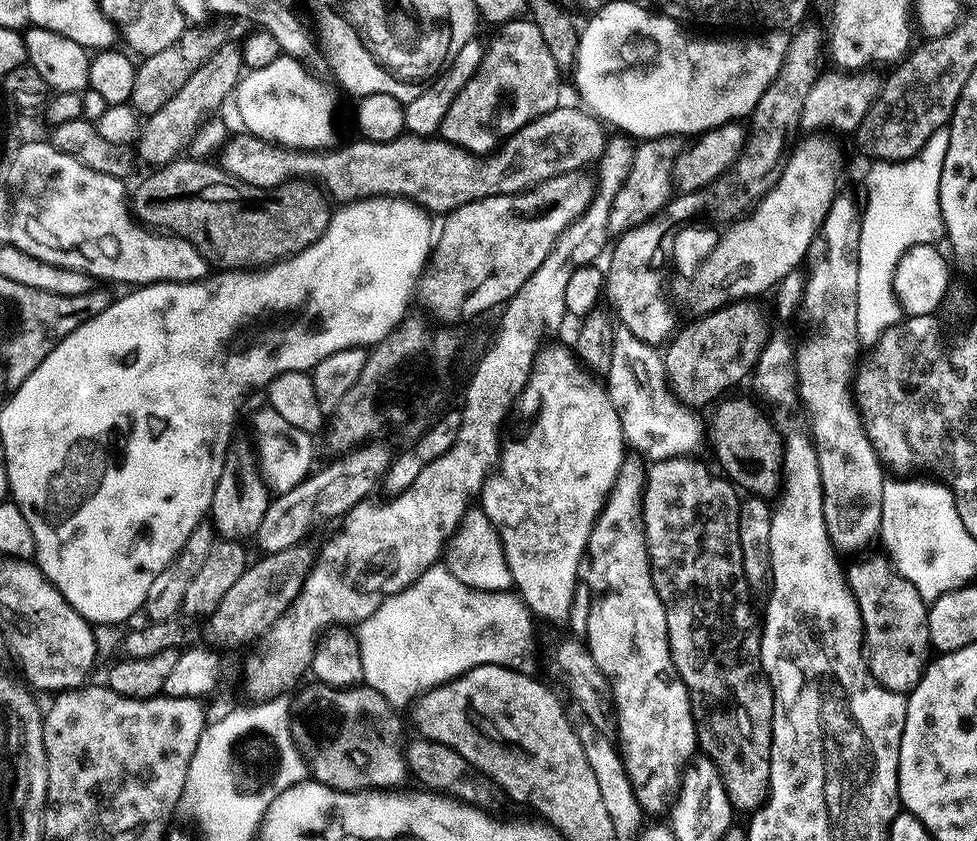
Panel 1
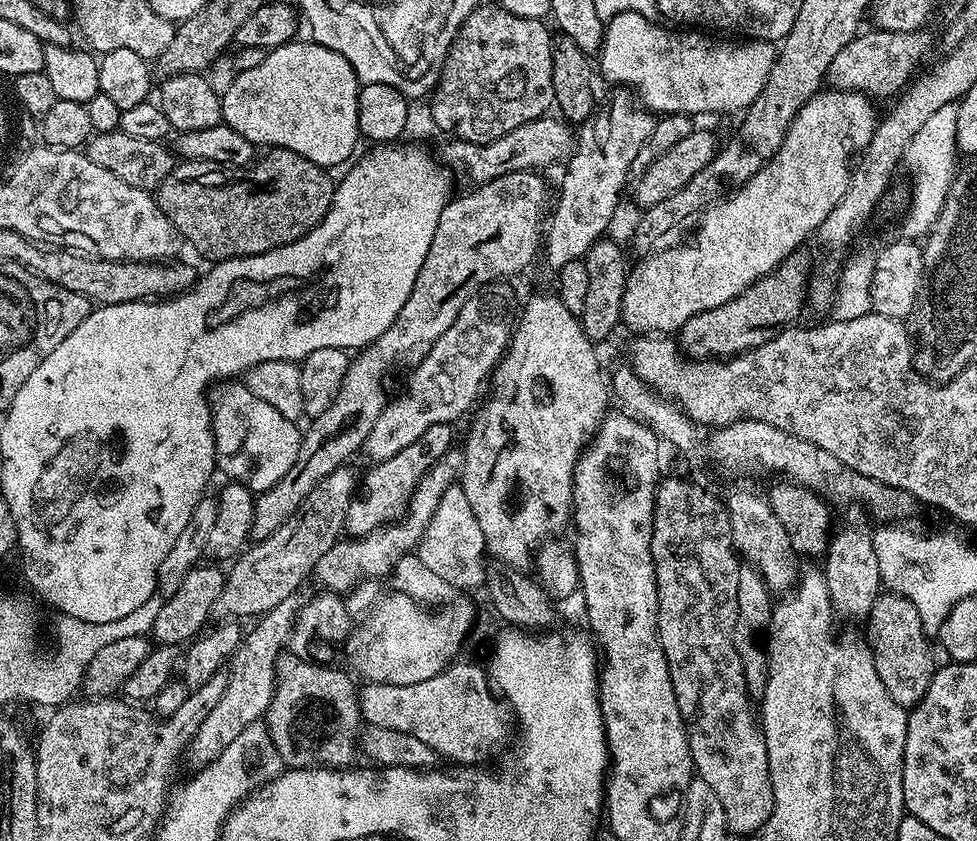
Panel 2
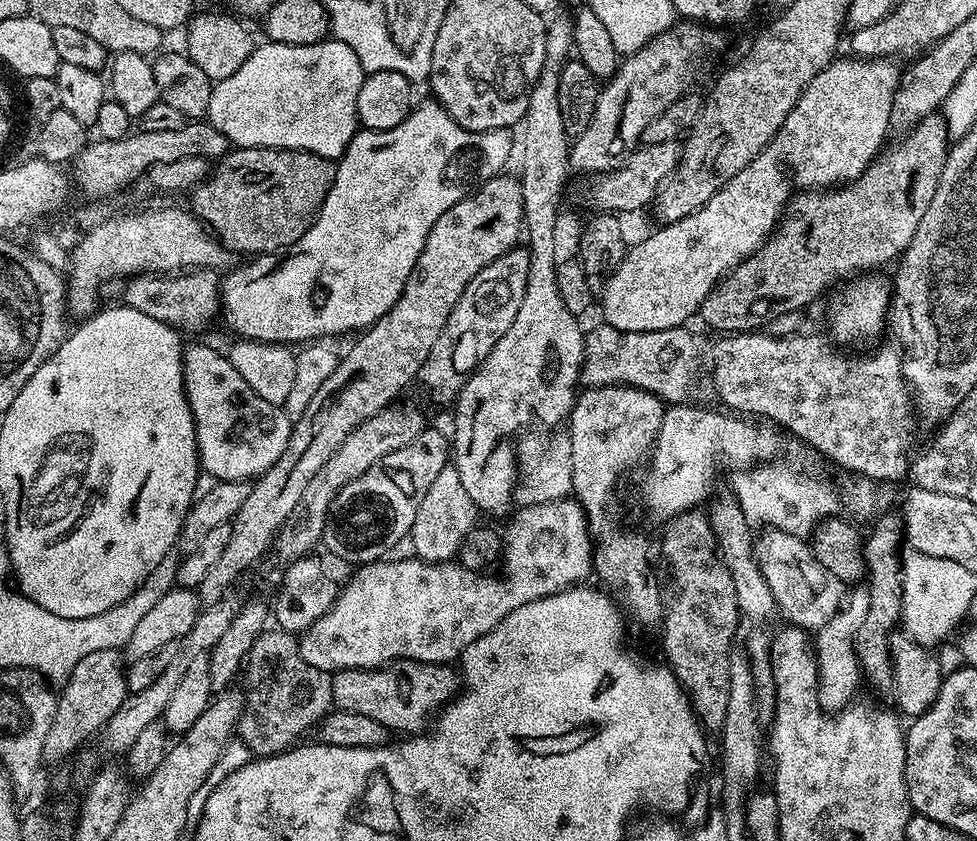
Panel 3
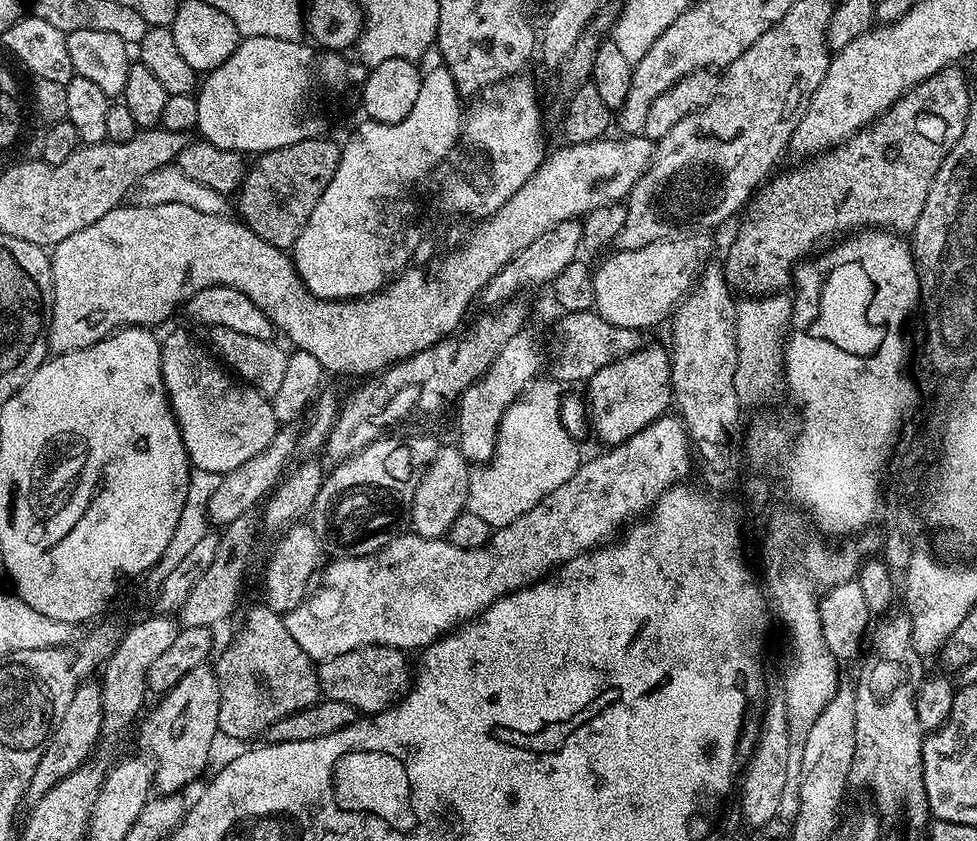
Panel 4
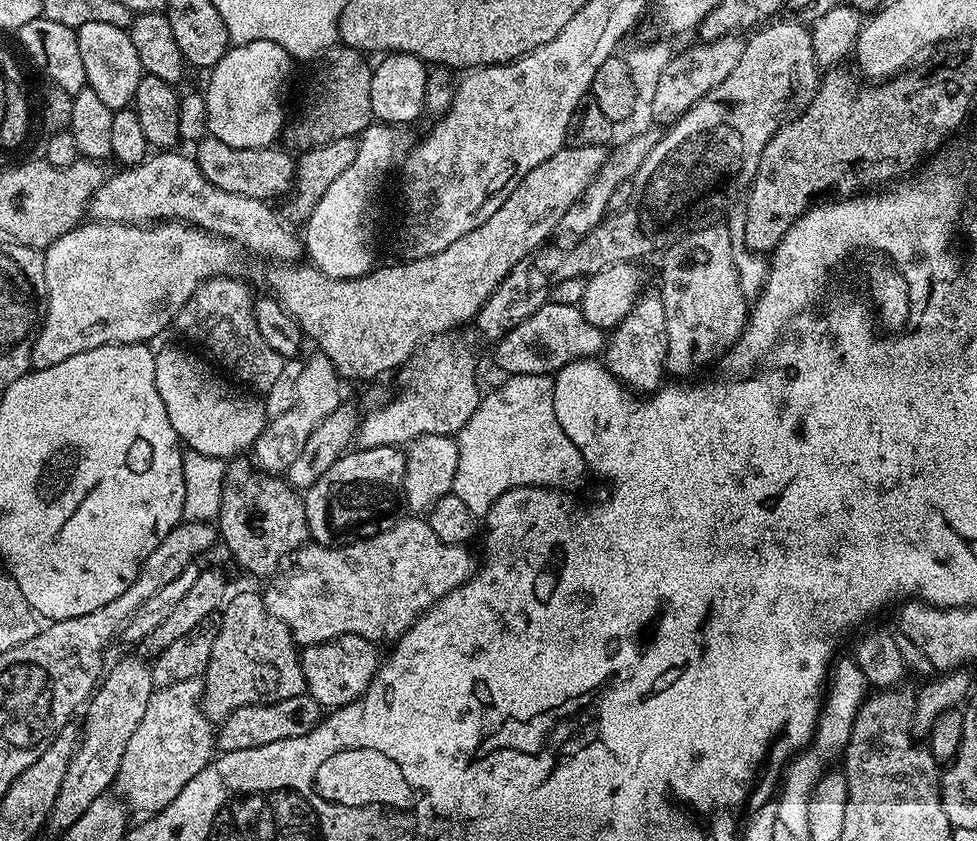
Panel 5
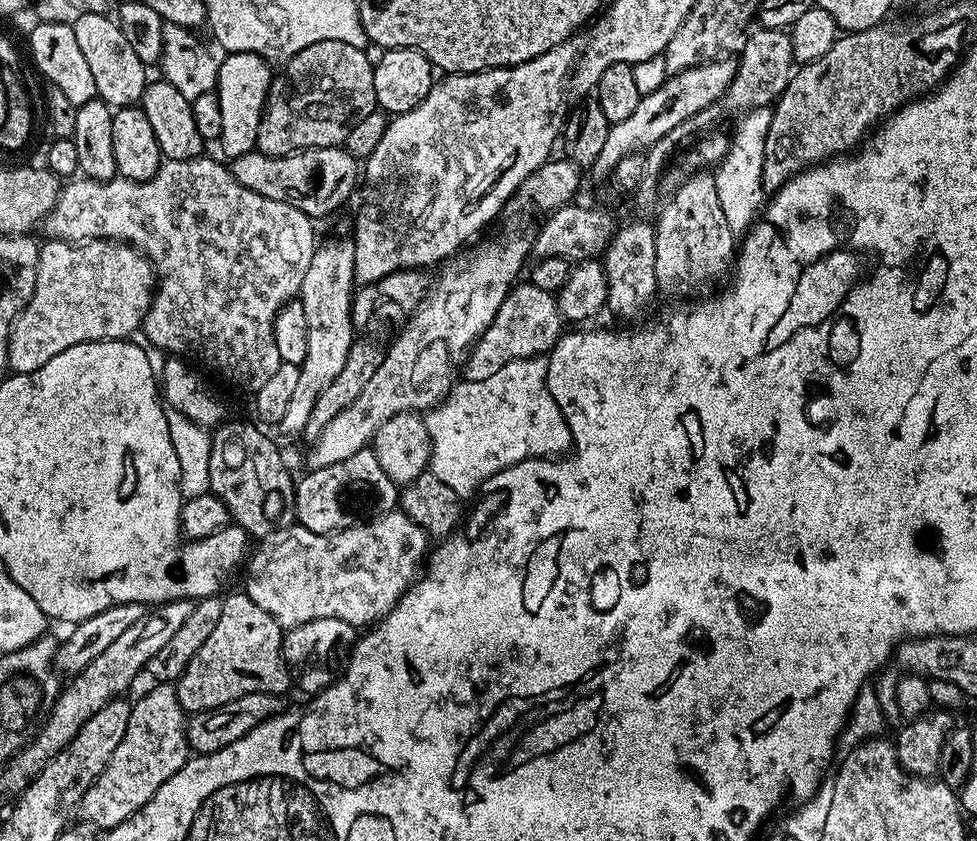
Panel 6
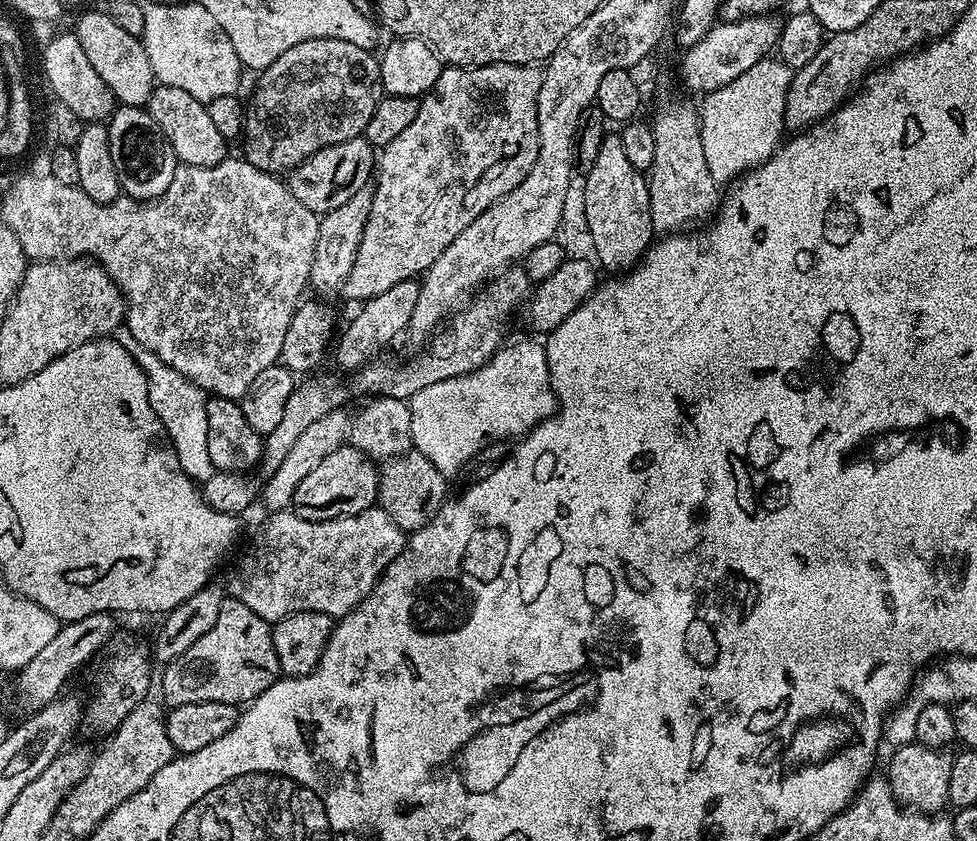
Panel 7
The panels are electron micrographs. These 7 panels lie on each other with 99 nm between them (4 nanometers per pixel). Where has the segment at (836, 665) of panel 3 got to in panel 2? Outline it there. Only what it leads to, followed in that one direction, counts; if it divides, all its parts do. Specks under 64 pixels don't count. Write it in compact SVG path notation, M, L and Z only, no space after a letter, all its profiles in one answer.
M852 524L838 532L829 539L828 551L822 560L822 571L828 582L832 607L841 617L864 618L882 592L878 554L874 554L872 549L873 529L864 524Z

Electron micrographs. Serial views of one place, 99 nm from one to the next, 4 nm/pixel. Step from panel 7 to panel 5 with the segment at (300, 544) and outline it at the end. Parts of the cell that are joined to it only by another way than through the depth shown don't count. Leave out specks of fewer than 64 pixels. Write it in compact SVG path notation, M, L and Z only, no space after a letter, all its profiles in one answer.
M397 519L388 526L393 528L388 528L385 532L373 531L363 538L358 538L353 544L325 546L315 542L305 543L304 547L295 553L291 561L292 568L285 567L279 574L273 575L270 580L272 585L266 590L263 589L266 610L270 610L274 618L278 618L292 631L292 639L300 646L321 644L346 634L358 634L373 642L399 640L400 635L424 611L433 608L455 588L463 586L474 571L472 556L467 552L467 547L444 544L442 538L438 538L438 534L430 530L427 519L408 519L412 520Z

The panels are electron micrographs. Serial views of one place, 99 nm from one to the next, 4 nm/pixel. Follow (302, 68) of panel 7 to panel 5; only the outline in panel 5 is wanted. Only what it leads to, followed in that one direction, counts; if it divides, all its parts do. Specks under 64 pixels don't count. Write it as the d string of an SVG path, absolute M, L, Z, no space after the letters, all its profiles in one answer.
M333 46L328 49L326 59L328 65L308 84L312 96L305 98L300 113L293 120L291 117L284 125L283 143L293 144L288 145L293 149L307 150L326 146L326 142L334 142L334 138L359 137L373 123L370 106L373 65L364 61L367 60L365 53L356 48Z

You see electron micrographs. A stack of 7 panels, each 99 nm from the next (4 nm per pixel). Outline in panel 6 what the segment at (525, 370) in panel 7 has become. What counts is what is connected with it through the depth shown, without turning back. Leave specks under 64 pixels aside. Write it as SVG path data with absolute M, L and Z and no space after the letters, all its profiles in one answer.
M543 355L508 362L492 377L459 381L443 403L429 409L424 417L431 438L430 474L445 483L461 500L468 500L486 479L493 479L520 461L556 458L572 448L571 425L550 394L548 359Z

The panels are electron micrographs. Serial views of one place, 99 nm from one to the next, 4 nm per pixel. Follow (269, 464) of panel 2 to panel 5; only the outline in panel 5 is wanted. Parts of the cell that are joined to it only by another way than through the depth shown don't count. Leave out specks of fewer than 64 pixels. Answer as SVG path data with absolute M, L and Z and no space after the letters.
M168 344L165 348L157 347L154 352L154 386L158 386L158 398L162 398L162 406L166 406L170 426L174 426L181 445L223 461L247 453L244 451L255 445L266 423L263 399L247 396L239 392L244 391L239 387L231 388L203 355L184 348Z

